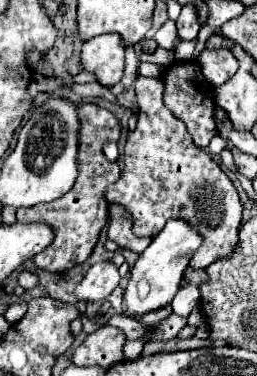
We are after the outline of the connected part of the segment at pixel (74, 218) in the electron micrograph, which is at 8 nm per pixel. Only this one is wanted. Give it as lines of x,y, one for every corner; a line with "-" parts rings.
81,104
79,114
83,114
83,134
81,134
81,146
79,146
79,178
75,186
63,196
53,202
35,204
31,208
19,208
17,220
19,222
47,222
49,226
55,226
55,242
47,246
41,254
33,258
37,268
49,270
49,272
63,272
69,270
75,264
81,264
89,258
101,228
107,222
109,202
105,198
105,192
109,186
113,186
121,170
117,162
109,162
103,154
103,146
107,142
119,142
121,136
121,122
115,118
113,112
107,108
101,108
97,104

